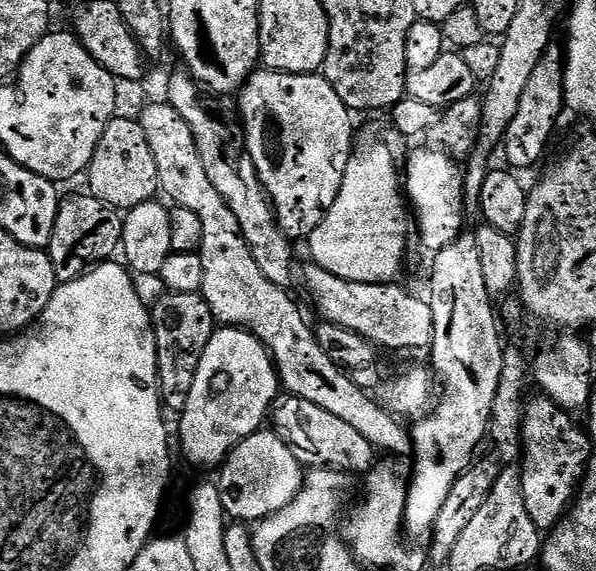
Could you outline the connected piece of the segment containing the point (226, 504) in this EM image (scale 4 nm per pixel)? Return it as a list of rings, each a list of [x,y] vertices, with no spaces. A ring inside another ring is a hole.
[[[271,430],[257,431],[242,440],[231,449],[218,472],[221,506],[224,513],[235,522],[258,522],[280,512],[289,506],[289,502],[293,502],[301,487],[301,465],[295,461],[294,451]]]

